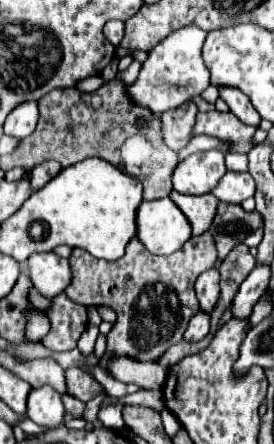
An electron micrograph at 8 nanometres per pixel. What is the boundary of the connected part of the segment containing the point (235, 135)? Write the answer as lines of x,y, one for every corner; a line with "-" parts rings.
217,109
207,111
207,113
197,113
195,117
195,127
193,127
193,135
209,135
219,139
221,143
227,145
227,153
248,154
258,144
253,141
255,135
255,127
245,127
233,113
219,113

